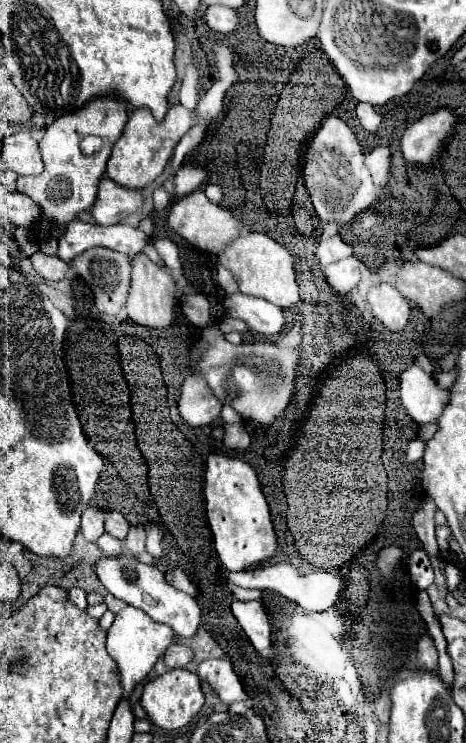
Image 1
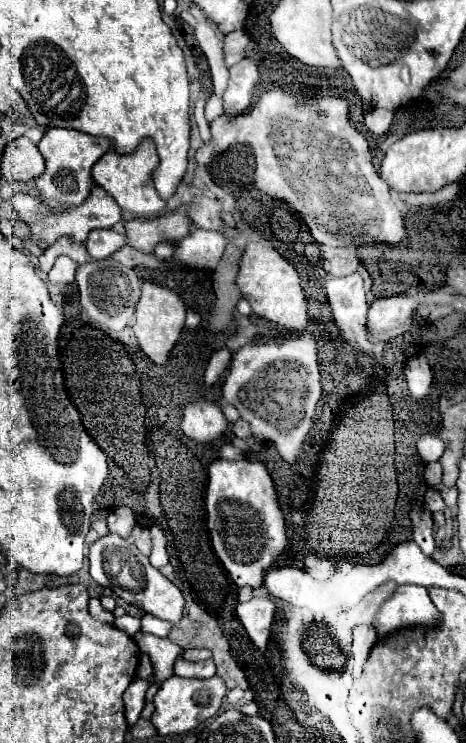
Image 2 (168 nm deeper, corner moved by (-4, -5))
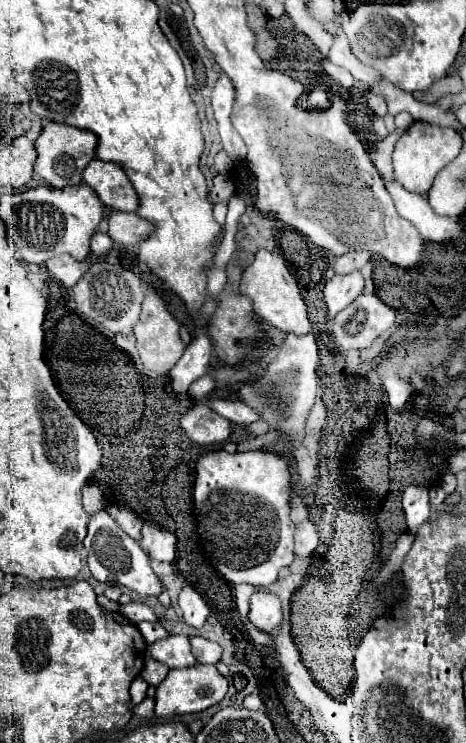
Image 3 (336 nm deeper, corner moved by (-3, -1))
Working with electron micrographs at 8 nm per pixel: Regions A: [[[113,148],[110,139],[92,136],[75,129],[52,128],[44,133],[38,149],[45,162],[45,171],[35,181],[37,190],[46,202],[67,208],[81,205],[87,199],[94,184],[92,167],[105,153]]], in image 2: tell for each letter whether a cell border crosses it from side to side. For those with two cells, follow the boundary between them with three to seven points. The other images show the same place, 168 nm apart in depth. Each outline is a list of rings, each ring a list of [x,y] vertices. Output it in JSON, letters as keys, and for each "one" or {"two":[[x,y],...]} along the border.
{"A":"one"}

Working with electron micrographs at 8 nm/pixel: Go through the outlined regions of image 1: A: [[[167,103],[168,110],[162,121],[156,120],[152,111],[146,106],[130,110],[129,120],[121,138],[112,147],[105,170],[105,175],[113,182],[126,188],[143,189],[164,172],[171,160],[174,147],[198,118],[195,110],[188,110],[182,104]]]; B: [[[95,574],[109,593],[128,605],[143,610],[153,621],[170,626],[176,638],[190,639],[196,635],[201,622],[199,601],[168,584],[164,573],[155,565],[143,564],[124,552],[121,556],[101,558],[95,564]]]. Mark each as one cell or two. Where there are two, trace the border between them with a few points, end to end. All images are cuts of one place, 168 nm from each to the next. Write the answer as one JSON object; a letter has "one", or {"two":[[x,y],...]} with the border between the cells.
{"A":"one","B":"one"}

